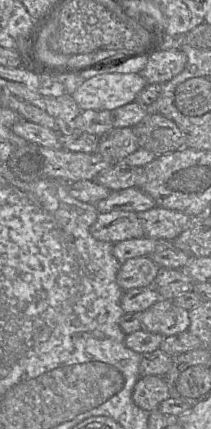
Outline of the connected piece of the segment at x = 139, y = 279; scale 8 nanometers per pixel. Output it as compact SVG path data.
M149 256L132 258L121 264L117 283L124 291L151 286L161 268Z

